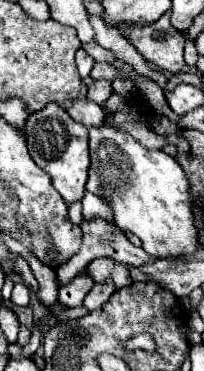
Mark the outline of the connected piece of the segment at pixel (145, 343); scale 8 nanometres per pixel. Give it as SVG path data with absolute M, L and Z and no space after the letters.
M140 334L140 336L132 338L132 340L128 340L126 348L128 348L128 350L138 350L138 348L142 348L142 350L154 352L156 346L154 346L154 340L150 340L150 334Z

